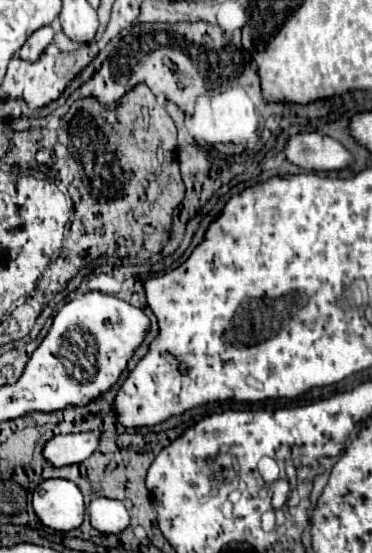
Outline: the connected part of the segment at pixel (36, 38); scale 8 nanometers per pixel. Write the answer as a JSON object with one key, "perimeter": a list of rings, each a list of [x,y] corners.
{"perimeter":[[[41,27],[39,31],[35,31],[35,33],[25,41],[25,45],[19,49],[19,57],[21,57],[23,61],[35,63],[35,59],[39,59],[39,55],[51,45],[53,35],[55,35],[55,31],[53,31],[51,27]]]}

